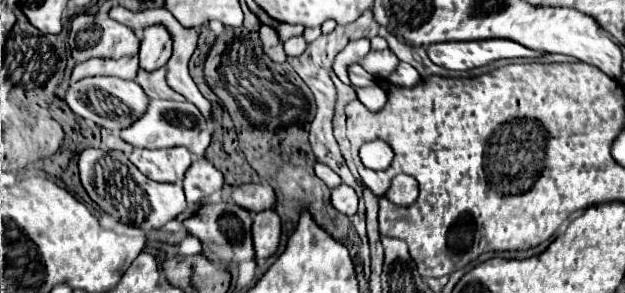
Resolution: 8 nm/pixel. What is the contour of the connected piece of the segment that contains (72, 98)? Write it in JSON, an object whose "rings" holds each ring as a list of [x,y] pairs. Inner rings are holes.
{"rings":[[[119,77],[81,79],[69,87],[65,99],[77,115],[81,115],[83,119],[91,119],[93,123],[97,123],[99,127],[109,129],[109,131],[121,131],[121,129],[133,125],[133,121],[137,121],[145,113],[147,103],[149,103],[147,95],[135,81],[127,81],[127,79],[119,79]]]}

